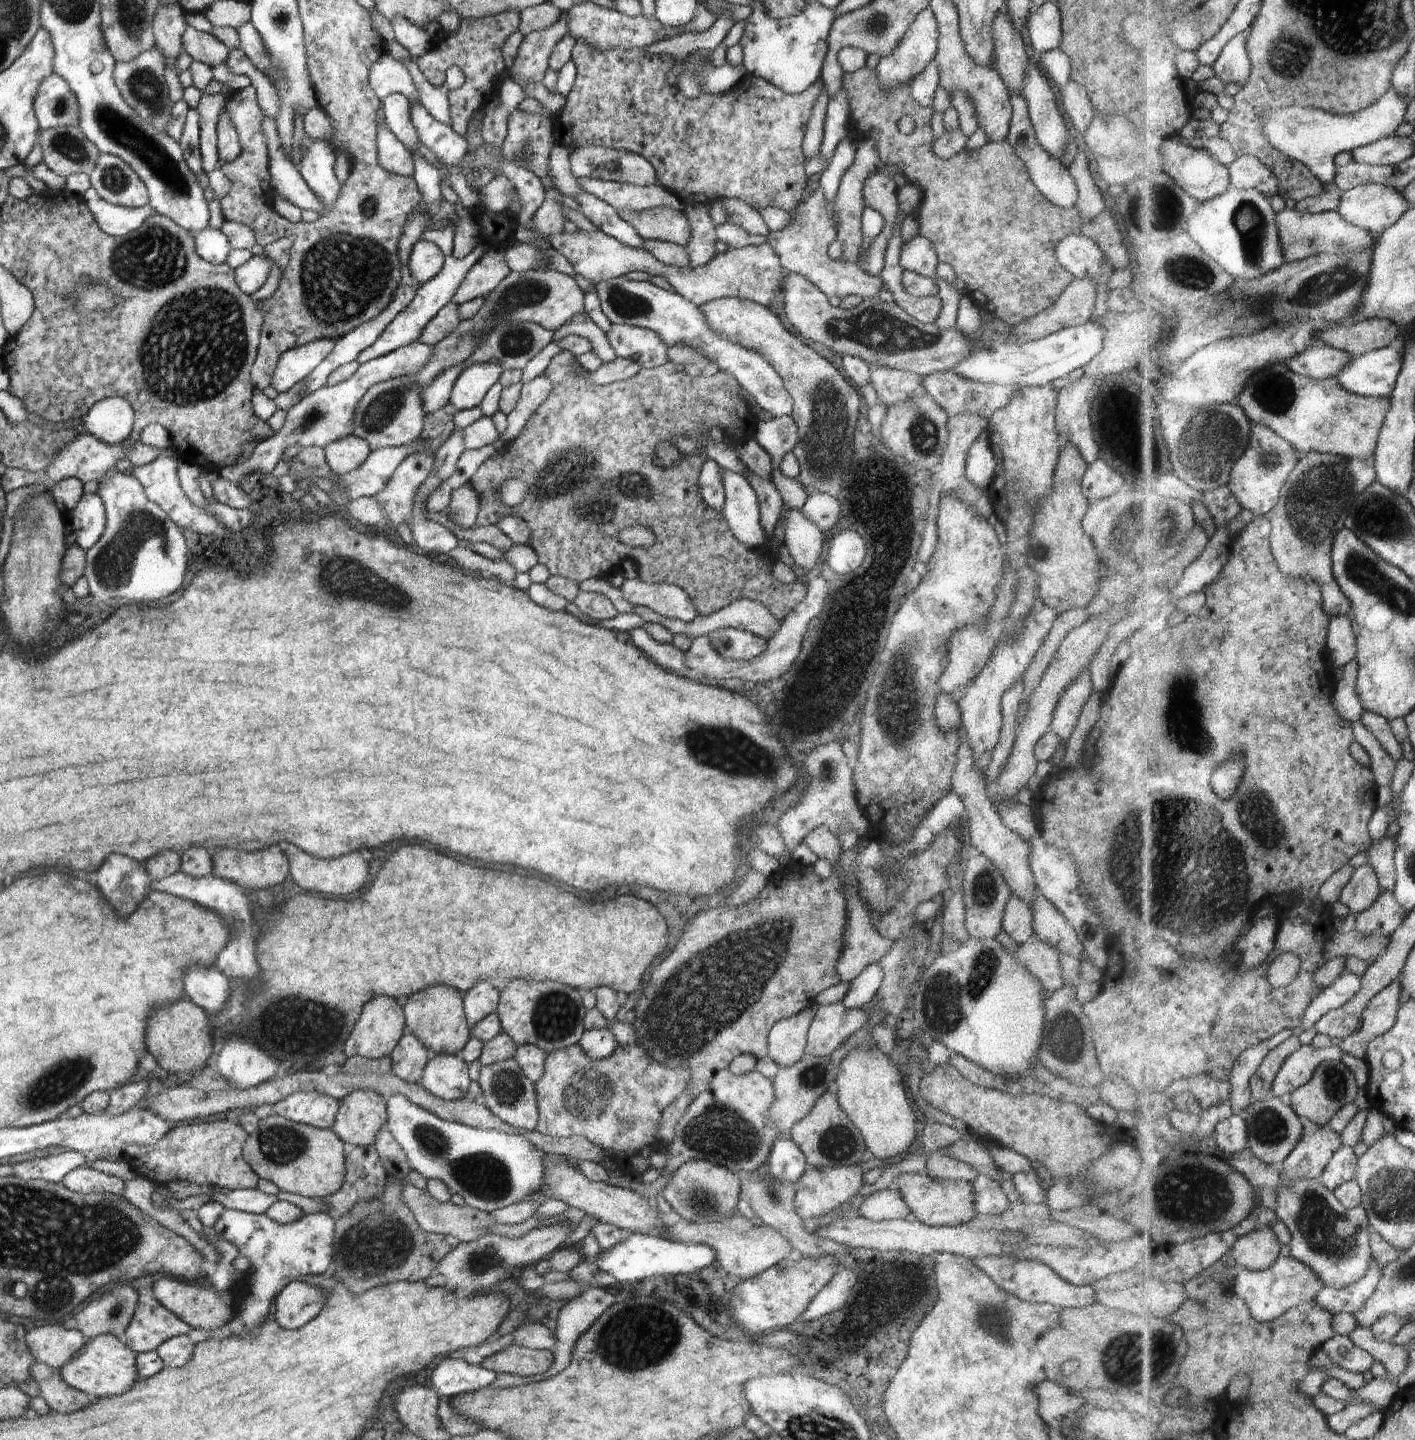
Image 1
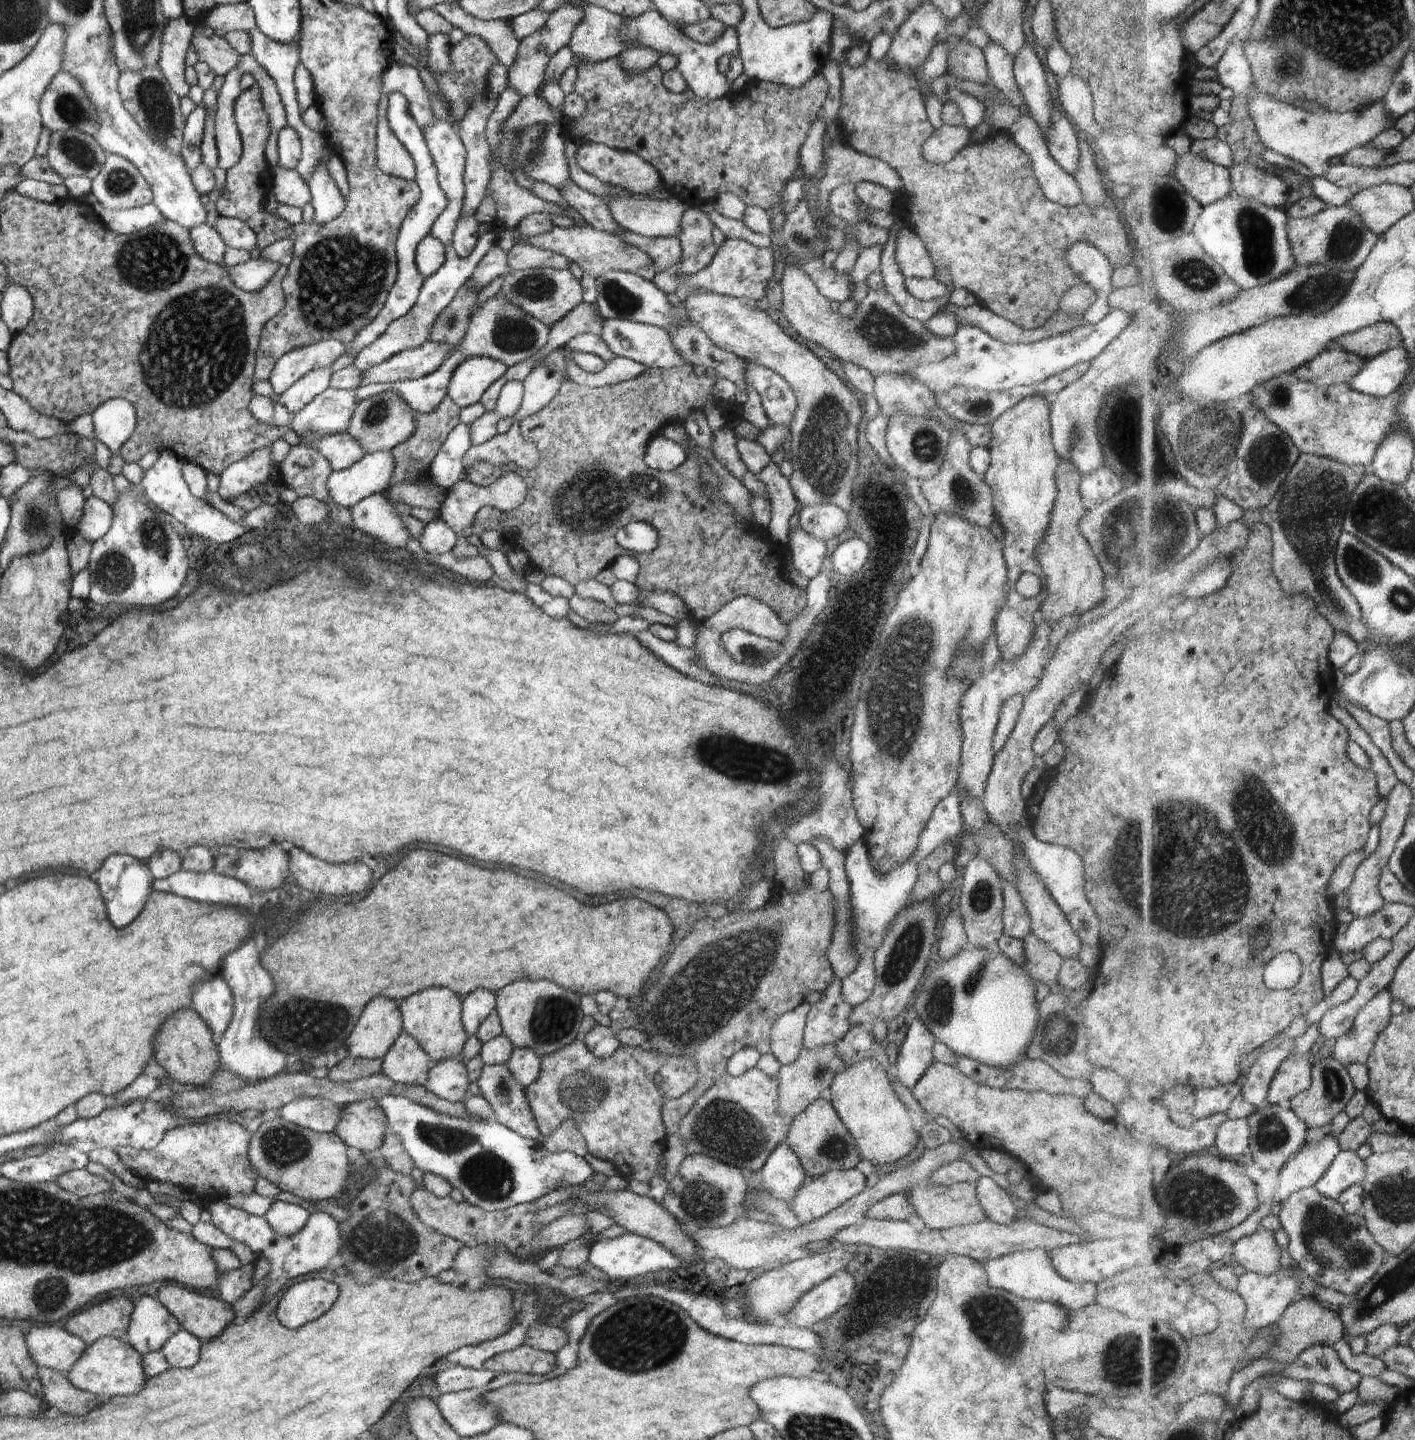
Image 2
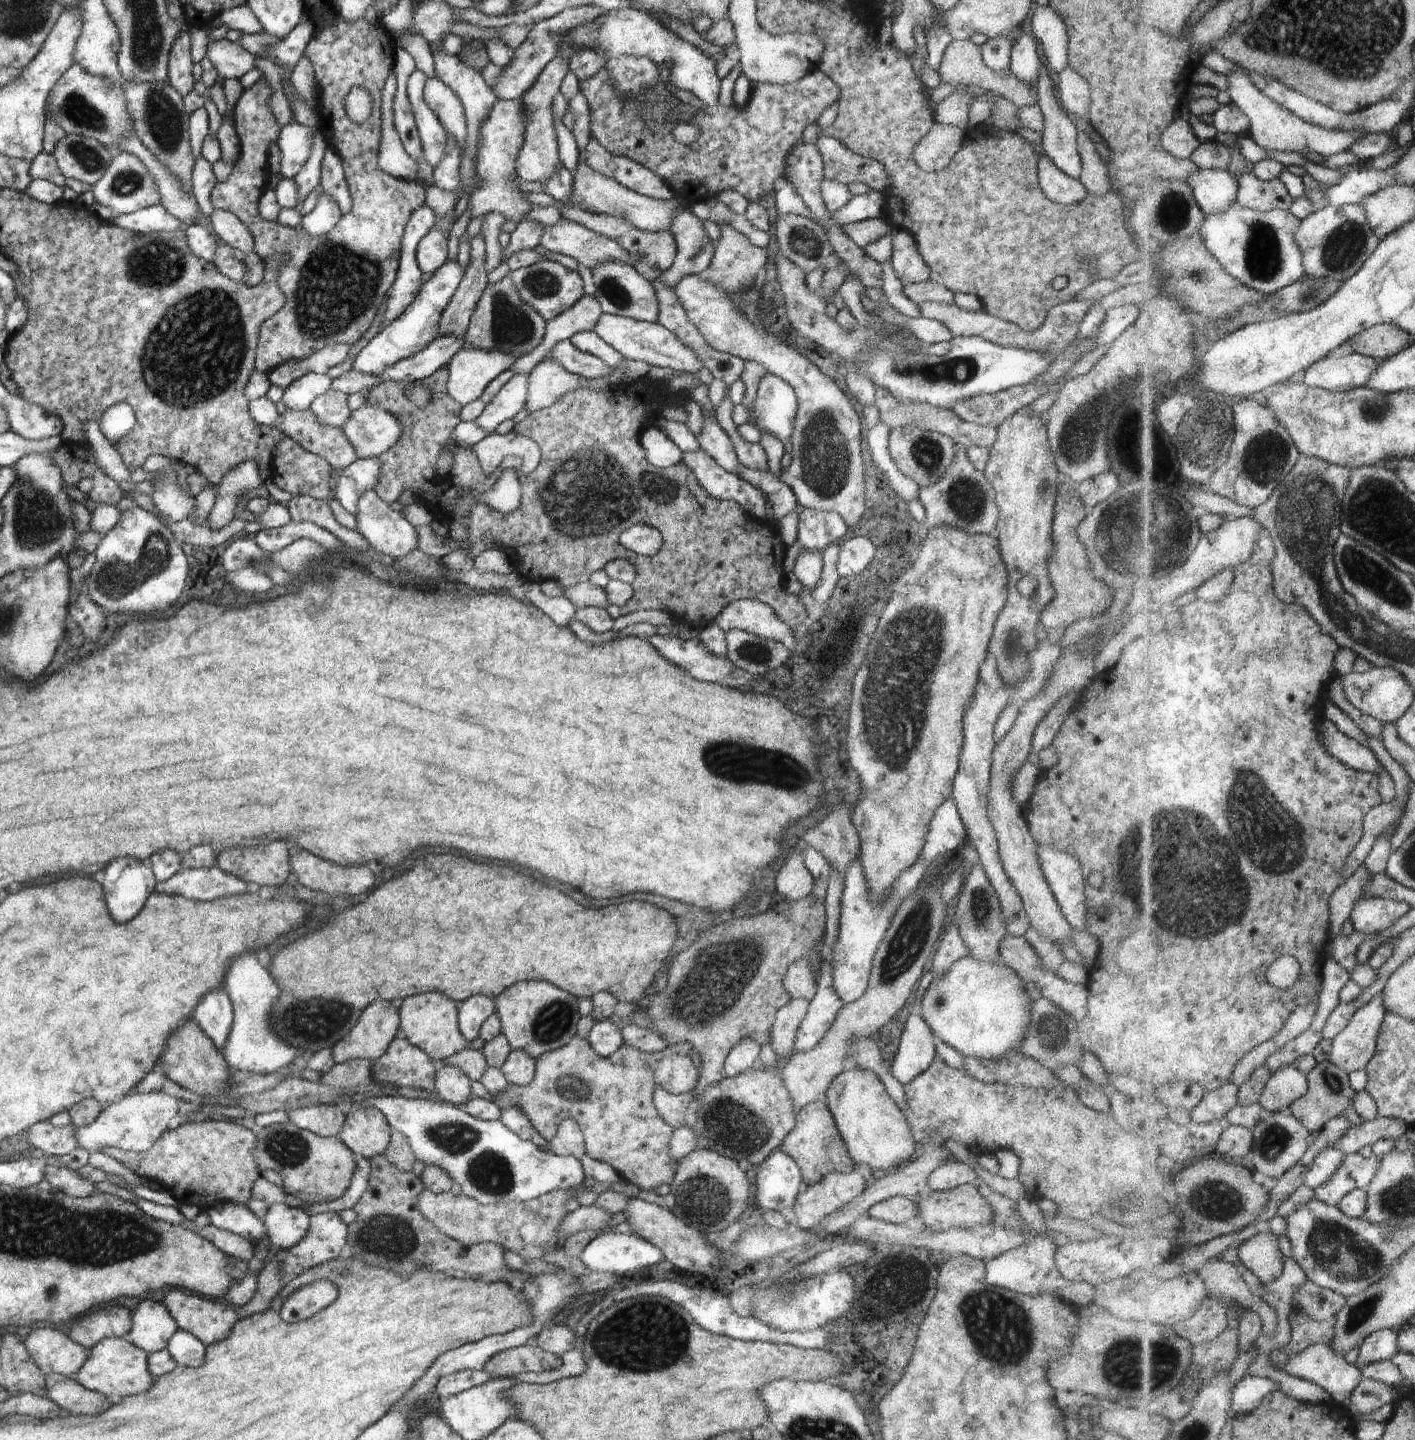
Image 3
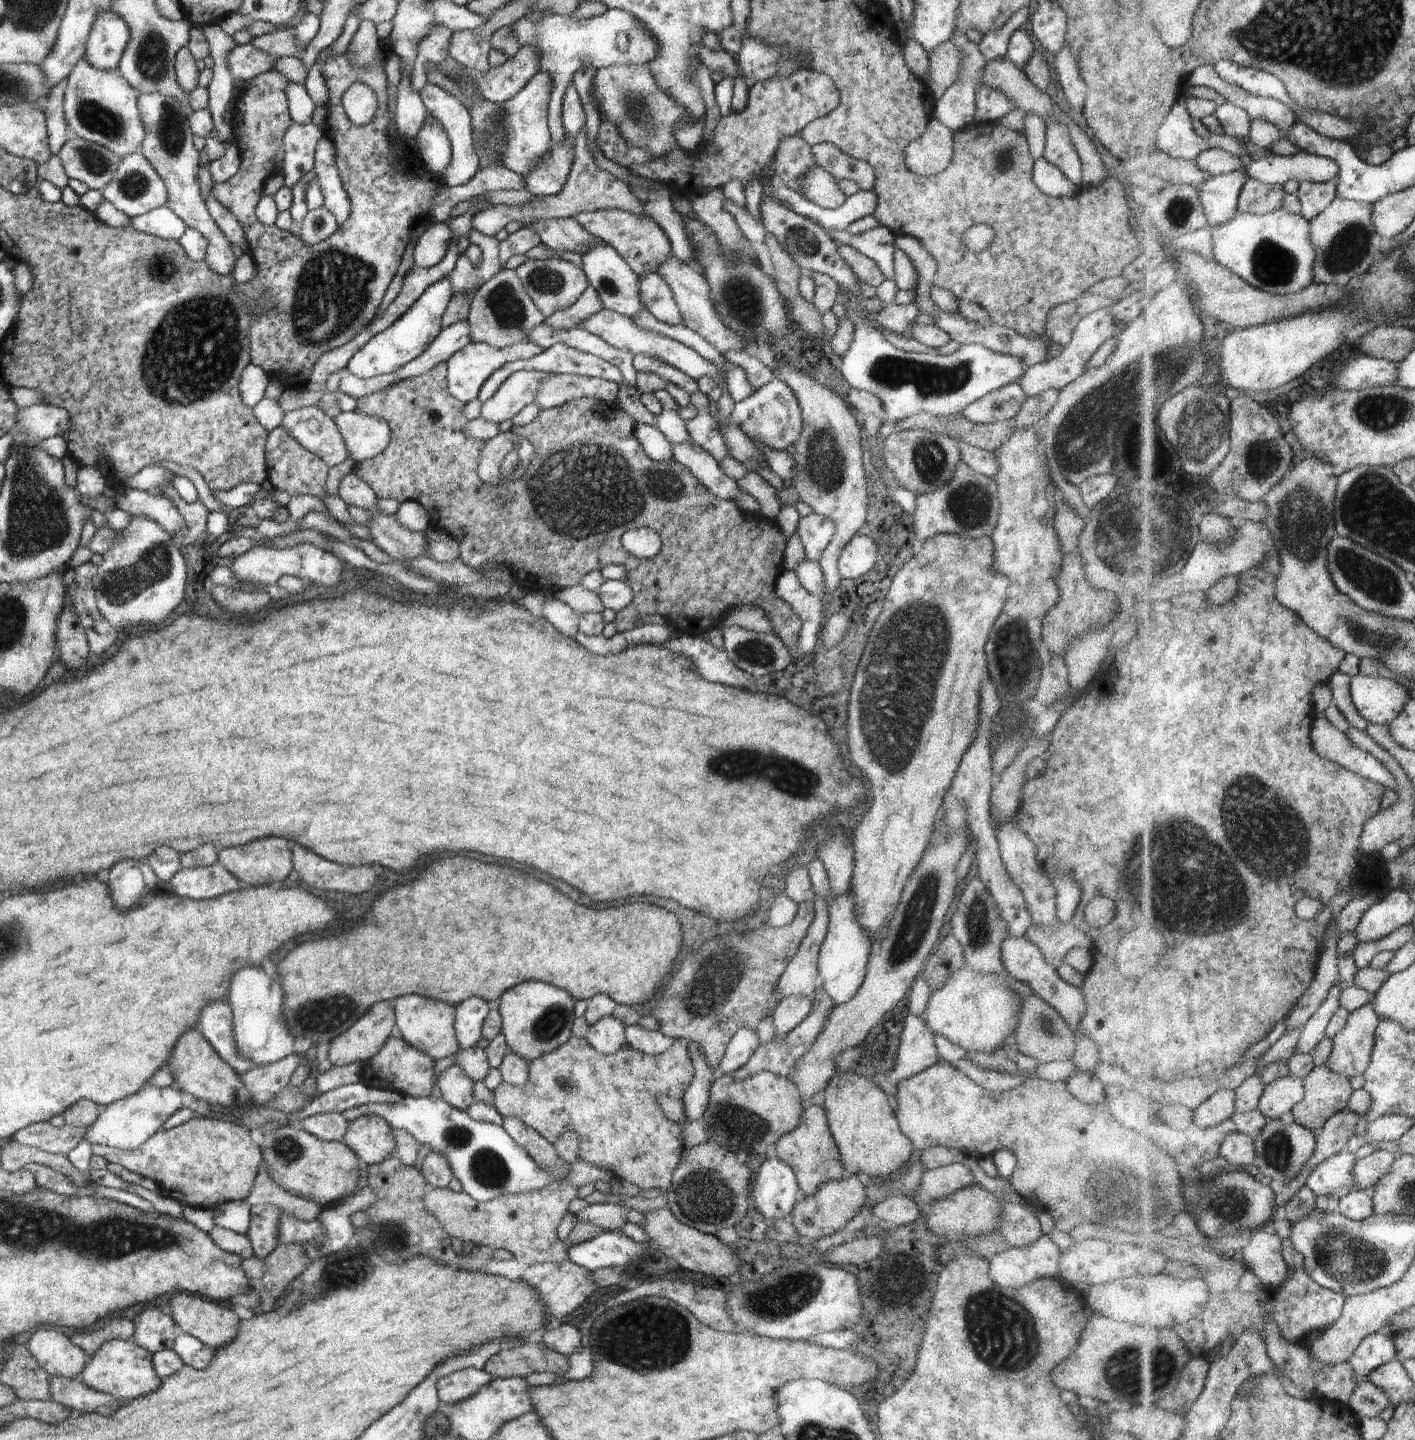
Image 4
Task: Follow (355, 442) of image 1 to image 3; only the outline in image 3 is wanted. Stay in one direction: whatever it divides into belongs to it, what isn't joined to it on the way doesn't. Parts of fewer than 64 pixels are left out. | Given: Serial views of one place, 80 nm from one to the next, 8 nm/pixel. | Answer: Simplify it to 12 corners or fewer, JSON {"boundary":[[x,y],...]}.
{"boundary":[[308,409],[287,411],[277,428],[332,469],[358,460],[341,428]]}

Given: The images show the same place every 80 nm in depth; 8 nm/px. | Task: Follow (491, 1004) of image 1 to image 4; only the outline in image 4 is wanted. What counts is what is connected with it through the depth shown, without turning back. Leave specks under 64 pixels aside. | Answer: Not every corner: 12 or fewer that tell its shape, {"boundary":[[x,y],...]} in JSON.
{"boundary":[[484,998],[456,1006],[460,1049],[475,1048],[490,1012]]}

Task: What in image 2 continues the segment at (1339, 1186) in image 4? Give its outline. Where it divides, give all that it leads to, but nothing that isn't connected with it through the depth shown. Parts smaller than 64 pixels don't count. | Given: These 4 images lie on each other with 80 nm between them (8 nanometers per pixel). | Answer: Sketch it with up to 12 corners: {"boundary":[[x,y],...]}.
{"boundary":[[1327,1130],[1284,1168],[1276,1200],[1319,1185],[1342,1150]]}

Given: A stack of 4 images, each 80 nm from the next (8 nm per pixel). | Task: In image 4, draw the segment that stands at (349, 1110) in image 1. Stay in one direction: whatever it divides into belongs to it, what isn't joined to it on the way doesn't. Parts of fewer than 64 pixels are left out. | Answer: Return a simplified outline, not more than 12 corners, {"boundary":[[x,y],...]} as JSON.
{"boundary":[[380,1116],[348,1122],[343,1143],[368,1165],[394,1151]]}

